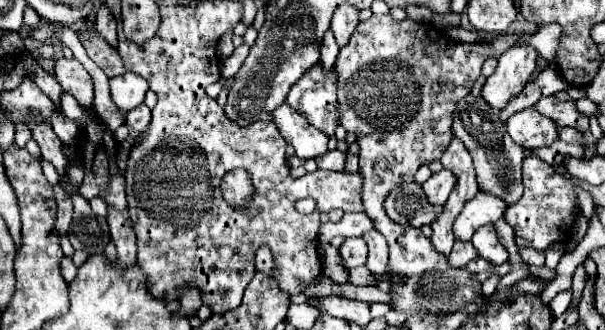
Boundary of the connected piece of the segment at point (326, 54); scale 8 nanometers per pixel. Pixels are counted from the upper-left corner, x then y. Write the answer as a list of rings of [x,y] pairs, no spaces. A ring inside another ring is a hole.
[[[327,29],[325,37],[323,37],[323,43],[321,43],[321,61],[323,61],[323,69],[331,69],[335,65],[335,59],[339,55],[339,47],[335,43],[335,37],[333,37],[333,31]]]

